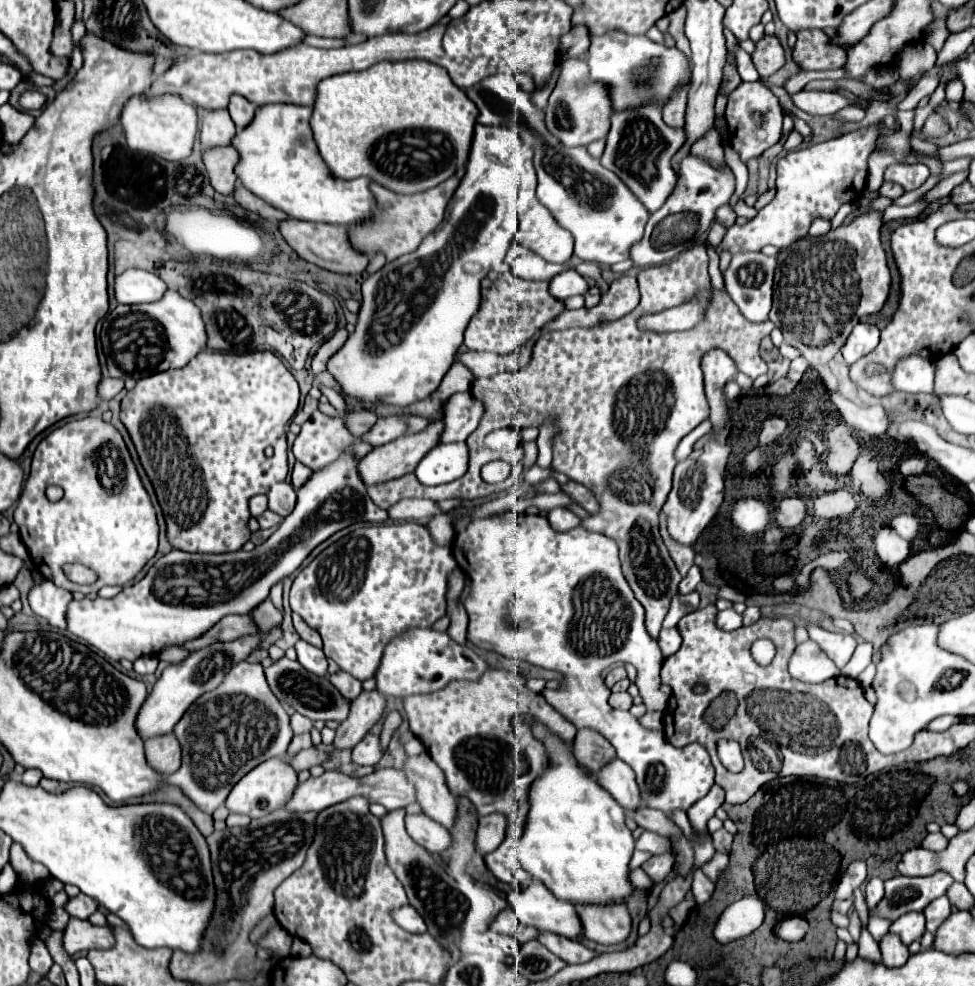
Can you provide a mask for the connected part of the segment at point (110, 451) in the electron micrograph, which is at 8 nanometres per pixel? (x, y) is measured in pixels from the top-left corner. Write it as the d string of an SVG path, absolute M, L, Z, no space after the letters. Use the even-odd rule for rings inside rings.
M100 417L70 421L54 429L48 437L44 437L38 443L32 457L30 475L26 479L22 497L14 511L14 523L20 527L20 537L28 547L36 571L44 579L54 581L58 587L68 589L70 593L80 591L84 595L96 593L104 585L124 585L132 581L142 571L142 567L156 555L158 535L160 535L150 495L140 481L140 475L132 463L132 457L126 449L120 431L112 423L102 421ZM48 485L62 487L64 497L56 503L50 503L44 495ZM64 563L84 563L86 567L98 573L98 581L94 585L70 583L62 573Z

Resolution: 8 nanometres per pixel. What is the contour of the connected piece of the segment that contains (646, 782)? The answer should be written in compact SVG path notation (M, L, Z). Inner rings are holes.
M502 513L498 517L476 519L462 533L456 533L452 555L456 557L458 567L472 579L472 597L468 597L464 605L470 617L468 639L478 647L496 651L514 661L528 661L532 665L558 671L562 675L560 687L542 695L578 729L592 727L614 745L618 757L634 769L640 797L646 807L660 809L668 819L672 819L676 809L688 811L704 797L704 793L710 791L714 785L714 767L708 751L704 751L699 743L683 748L672 747L663 731L642 729L638 719L629 711L618 711L608 705L608 687L602 679L602 671L618 661L632 663L638 669L638 691L648 711L662 711L668 701L668 695L660 691L660 667L664 657L658 653L656 639L646 631L644 607L634 597L622 575L618 545L612 539L584 527L558 533L542 515Z

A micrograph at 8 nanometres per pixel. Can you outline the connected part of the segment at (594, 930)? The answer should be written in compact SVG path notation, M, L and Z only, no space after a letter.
M578 905L576 907L584 935L590 941L602 945L620 945L630 937L632 919L626 905L612 905L612 909L600 909L598 905Z

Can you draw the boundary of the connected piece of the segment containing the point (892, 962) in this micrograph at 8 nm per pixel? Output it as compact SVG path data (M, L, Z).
M886 933L886 935L882 937L882 941L880 941L880 951L882 951L882 963L884 963L886 967L890 967L890 969L902 967L902 965L908 961L908 957L910 957L908 947L902 945L902 941L900 941L896 935L892 935L892 933Z

